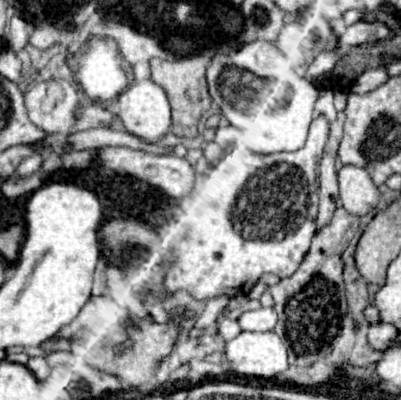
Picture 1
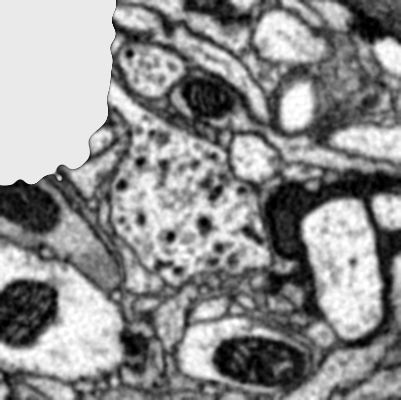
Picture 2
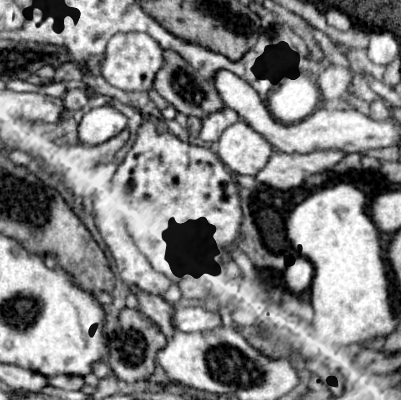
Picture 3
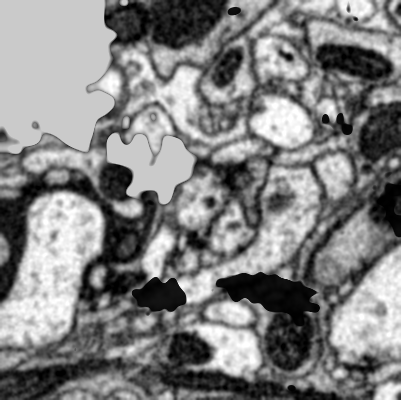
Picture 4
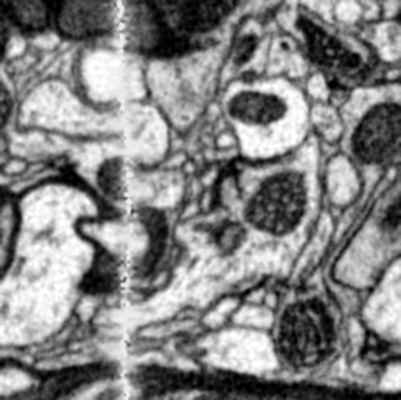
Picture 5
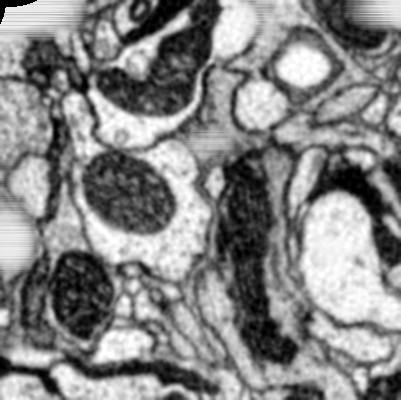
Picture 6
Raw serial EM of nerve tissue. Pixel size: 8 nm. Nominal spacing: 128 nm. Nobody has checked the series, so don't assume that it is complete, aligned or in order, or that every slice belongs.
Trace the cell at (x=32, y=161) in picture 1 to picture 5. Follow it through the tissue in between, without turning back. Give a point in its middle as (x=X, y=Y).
(x=17, y=166)

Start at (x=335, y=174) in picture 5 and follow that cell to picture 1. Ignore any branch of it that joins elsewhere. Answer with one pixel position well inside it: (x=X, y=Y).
(x=358, y=196)

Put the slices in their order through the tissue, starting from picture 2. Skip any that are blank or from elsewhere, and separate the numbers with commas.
2, 3, 4, 5, 1, 6

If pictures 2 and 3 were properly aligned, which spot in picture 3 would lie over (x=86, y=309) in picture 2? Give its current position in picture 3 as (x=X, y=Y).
(x=92, y=313)

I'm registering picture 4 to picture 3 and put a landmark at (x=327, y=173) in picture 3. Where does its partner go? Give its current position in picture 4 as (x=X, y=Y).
(x=72, y=178)

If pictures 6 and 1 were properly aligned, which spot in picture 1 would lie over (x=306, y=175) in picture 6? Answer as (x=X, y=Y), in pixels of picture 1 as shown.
(x=102, y=173)

